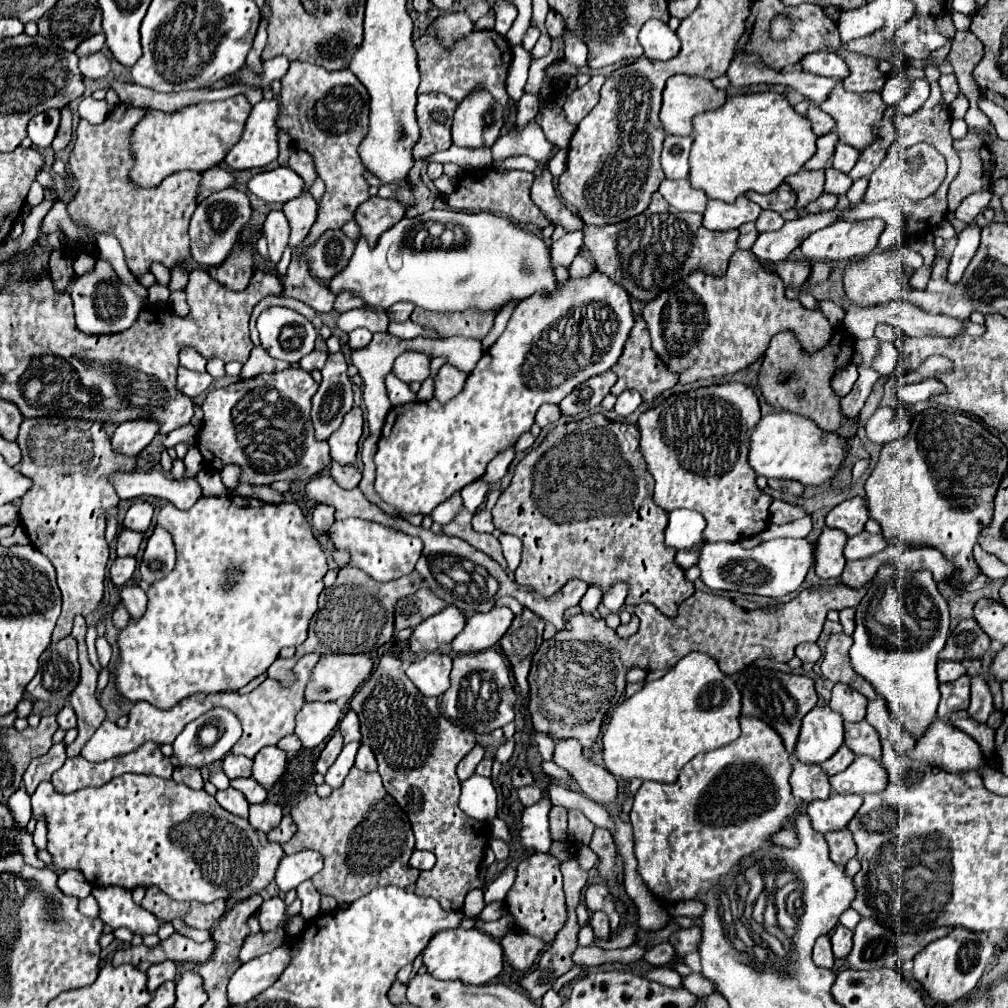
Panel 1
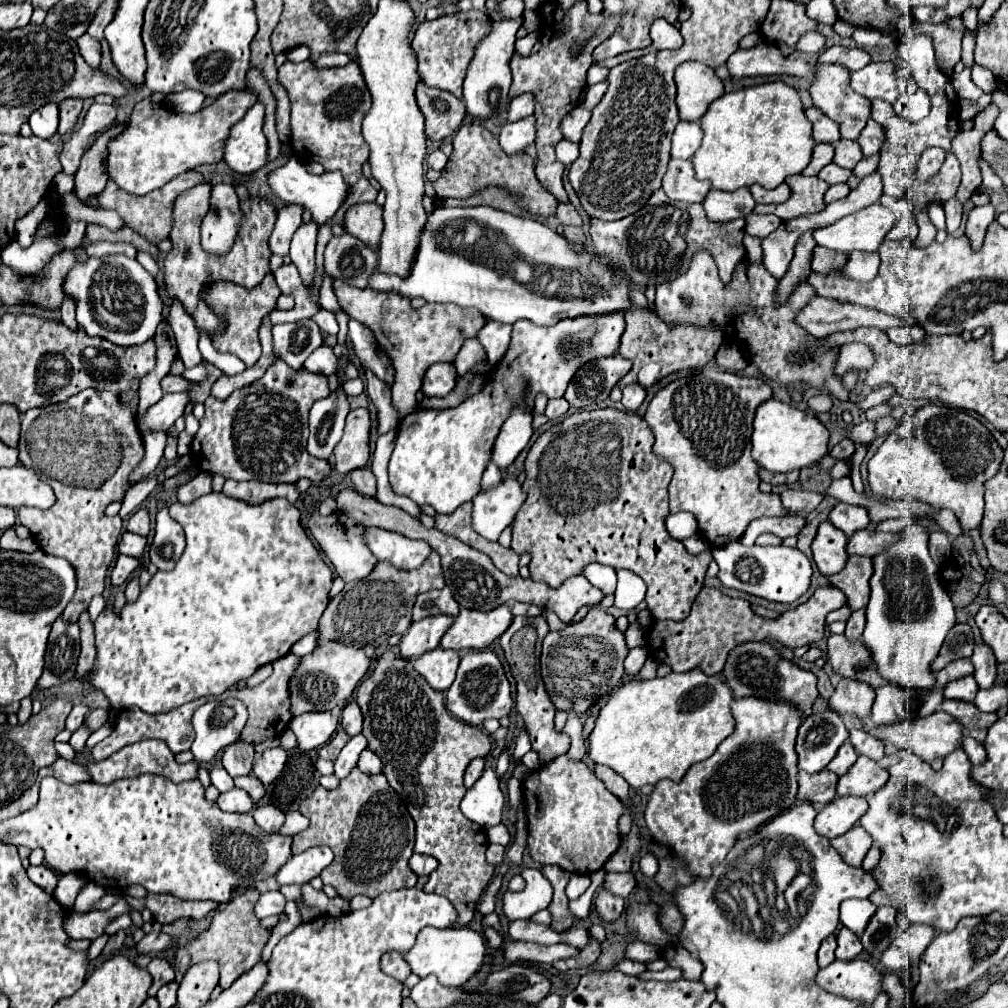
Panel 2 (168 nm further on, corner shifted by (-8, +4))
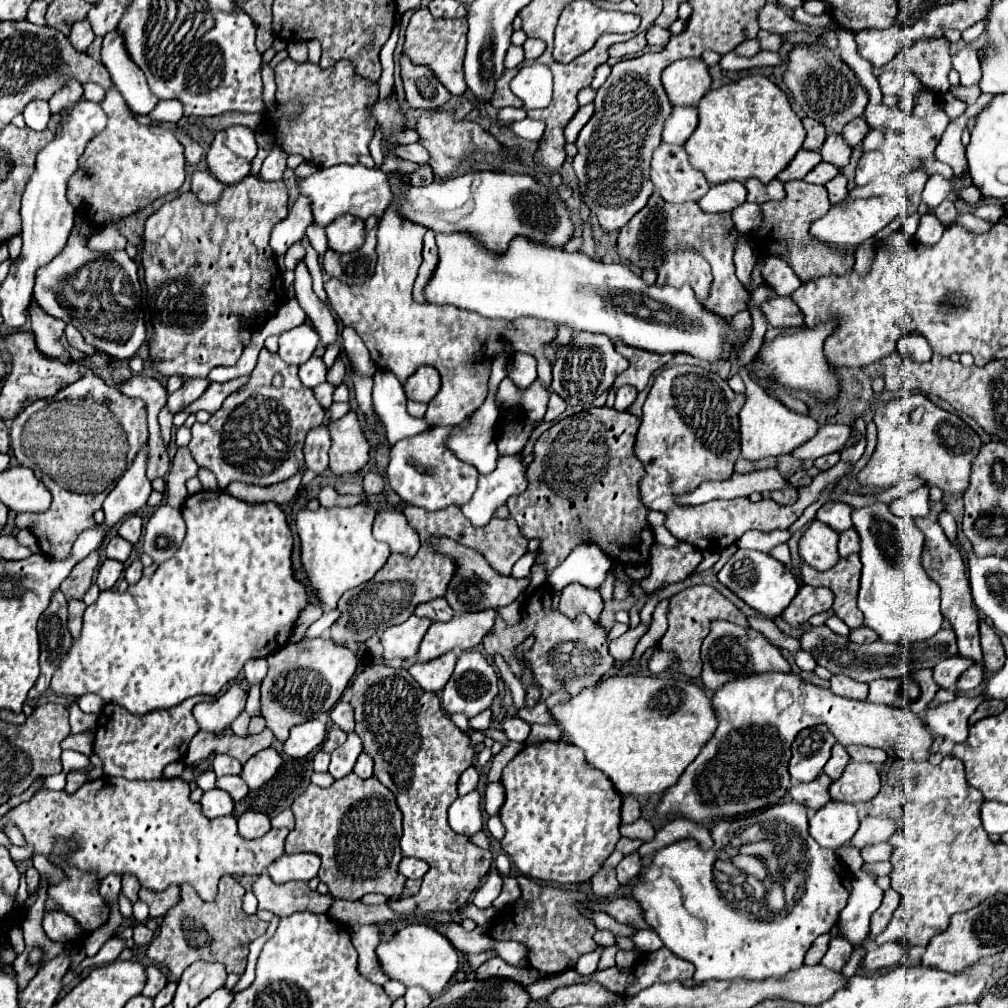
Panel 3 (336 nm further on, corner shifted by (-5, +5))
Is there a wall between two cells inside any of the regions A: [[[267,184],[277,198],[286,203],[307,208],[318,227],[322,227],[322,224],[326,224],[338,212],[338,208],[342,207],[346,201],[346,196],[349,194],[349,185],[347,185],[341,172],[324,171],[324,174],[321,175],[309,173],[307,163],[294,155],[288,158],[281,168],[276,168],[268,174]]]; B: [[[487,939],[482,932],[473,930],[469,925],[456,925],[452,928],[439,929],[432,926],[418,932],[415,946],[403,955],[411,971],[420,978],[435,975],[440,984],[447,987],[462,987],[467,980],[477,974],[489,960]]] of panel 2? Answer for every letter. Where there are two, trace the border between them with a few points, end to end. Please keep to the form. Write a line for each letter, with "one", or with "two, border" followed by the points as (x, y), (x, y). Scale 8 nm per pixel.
A: one
B: one

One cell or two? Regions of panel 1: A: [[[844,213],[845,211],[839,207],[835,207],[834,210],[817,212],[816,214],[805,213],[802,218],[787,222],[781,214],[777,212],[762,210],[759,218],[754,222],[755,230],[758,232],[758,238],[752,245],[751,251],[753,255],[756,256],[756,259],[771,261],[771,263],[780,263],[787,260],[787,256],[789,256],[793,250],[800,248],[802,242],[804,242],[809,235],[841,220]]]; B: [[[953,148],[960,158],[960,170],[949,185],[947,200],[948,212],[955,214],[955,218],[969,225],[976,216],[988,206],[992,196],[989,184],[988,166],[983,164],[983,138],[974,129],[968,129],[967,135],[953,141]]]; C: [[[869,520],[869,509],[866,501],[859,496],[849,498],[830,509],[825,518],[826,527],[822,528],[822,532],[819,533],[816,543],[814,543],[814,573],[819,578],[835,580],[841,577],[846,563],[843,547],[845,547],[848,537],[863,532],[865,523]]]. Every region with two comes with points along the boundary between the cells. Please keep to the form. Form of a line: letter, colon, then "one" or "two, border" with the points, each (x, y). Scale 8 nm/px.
A: two, border (786, 221), (774, 230), (758, 233)
B: two, border (988, 187), (984, 190), (974, 191), (965, 197), (954, 213)
C: two, border (826, 527), (835, 527), (847, 537)

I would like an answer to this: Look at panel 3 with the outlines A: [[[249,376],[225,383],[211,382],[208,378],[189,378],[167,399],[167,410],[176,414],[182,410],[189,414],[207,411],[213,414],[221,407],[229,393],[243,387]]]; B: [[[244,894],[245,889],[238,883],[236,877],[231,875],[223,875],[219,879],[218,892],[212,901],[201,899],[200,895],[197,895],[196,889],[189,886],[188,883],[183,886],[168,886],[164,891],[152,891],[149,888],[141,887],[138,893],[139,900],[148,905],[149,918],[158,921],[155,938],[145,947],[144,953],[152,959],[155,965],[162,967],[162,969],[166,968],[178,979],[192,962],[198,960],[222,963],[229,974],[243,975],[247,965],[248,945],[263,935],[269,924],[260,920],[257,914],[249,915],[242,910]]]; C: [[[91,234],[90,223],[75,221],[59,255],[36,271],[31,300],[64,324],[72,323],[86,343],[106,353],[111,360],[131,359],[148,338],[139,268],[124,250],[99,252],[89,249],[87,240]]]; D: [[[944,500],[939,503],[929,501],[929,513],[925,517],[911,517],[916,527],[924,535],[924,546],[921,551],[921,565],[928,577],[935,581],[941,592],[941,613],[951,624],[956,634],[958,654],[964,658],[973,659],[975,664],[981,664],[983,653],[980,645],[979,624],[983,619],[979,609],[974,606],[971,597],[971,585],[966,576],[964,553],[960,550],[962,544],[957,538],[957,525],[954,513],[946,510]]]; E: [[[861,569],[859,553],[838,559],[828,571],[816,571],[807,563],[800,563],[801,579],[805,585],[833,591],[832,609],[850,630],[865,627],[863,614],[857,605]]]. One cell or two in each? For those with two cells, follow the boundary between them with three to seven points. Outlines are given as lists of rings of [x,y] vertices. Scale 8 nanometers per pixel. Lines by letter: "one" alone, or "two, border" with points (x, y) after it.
A: two, border (211, 382), (200, 396), (182, 409)
B: two, border (179, 886), (178, 901), (159, 921)
C: one
D: two, border (946, 511), (944, 510), (937, 517), (937, 521), (945, 537), (959, 549)
E: one

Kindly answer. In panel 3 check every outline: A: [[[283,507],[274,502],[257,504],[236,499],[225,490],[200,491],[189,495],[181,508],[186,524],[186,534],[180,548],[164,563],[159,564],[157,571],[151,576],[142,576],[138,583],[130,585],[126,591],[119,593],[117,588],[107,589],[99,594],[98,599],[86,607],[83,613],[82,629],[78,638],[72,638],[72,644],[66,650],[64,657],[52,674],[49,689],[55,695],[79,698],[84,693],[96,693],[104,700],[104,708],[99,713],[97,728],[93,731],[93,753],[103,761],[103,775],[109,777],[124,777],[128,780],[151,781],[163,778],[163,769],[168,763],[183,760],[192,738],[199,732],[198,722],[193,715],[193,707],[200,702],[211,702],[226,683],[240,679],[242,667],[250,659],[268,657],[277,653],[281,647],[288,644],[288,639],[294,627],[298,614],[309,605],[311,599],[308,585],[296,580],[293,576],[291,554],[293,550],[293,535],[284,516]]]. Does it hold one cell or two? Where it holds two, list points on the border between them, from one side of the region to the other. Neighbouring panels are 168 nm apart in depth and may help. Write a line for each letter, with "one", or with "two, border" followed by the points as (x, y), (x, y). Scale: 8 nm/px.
A: two, border (203, 695), (189, 696), (174, 706), (140, 715), (119, 704), (105, 704)

